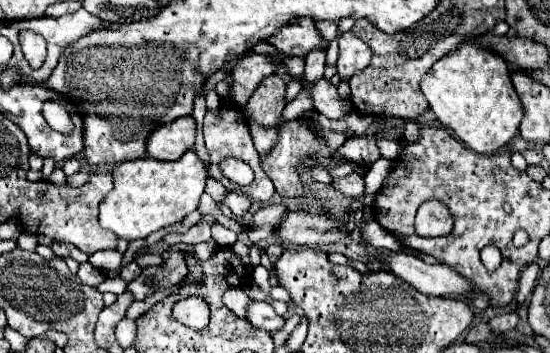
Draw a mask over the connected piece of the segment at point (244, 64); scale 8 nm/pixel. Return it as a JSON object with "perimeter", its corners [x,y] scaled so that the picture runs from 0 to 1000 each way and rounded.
{"perimeter":[[[442,156],[424,207],[424,252],[420,252],[420,286],[435,303],[442,303],[449,292],[449,280],[456,275],[456,263],[471,246],[471,235],[478,224],[485,224],[493,207],[500,207],[500,195],[507,190],[507,167],[504,161],[489,161],[489,156]]]}

